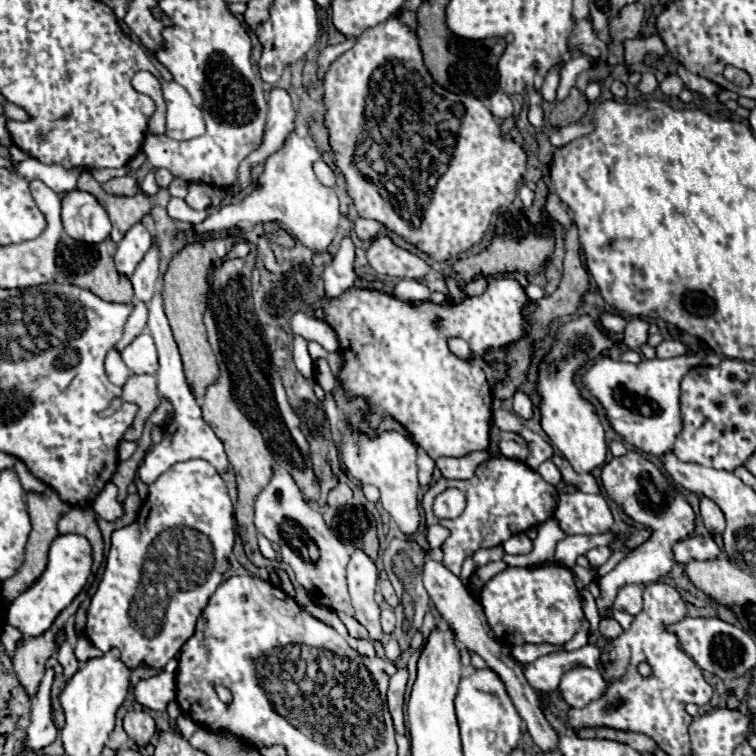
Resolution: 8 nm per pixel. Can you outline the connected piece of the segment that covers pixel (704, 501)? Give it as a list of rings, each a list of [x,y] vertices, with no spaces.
[[[706,496],[700,498],[700,516],[706,524],[706,528],[712,532],[712,534],[722,534],[724,532],[724,514],[722,510],[718,508],[718,504]]]

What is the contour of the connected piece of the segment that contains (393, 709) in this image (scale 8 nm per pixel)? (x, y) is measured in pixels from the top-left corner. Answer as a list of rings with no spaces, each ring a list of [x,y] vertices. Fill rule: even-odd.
[[[398,670],[388,684],[388,710],[394,720],[396,734],[404,734],[404,692],[406,692],[408,670]]]

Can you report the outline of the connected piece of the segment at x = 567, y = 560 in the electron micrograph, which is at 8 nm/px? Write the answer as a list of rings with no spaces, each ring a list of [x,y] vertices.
[[[612,532],[606,534],[596,534],[596,536],[566,536],[564,540],[558,542],[554,560],[558,564],[564,564],[566,568],[574,568],[576,558],[586,554],[588,550],[596,546],[608,546],[616,536]]]

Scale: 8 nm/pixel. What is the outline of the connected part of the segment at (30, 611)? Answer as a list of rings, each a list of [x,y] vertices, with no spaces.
[[[68,534],[60,536],[52,542],[50,554],[48,554],[48,564],[46,570],[42,572],[40,580],[32,584],[32,588],[26,588],[8,608],[6,620],[14,628],[18,628],[24,636],[40,636],[44,634],[54,618],[74,600],[74,596],[84,588],[88,576],[90,576],[90,566],[92,566],[92,548],[90,542],[84,536]]]

